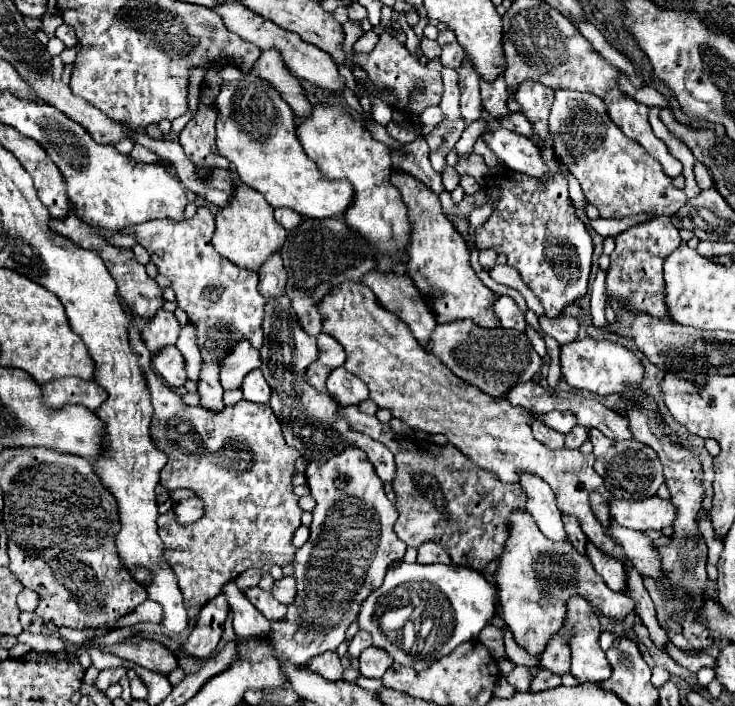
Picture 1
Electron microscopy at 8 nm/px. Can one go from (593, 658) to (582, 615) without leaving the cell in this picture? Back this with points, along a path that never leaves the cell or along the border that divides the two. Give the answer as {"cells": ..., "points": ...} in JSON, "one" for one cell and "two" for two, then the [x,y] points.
{"cells":"one","points":[[587,637]]}

